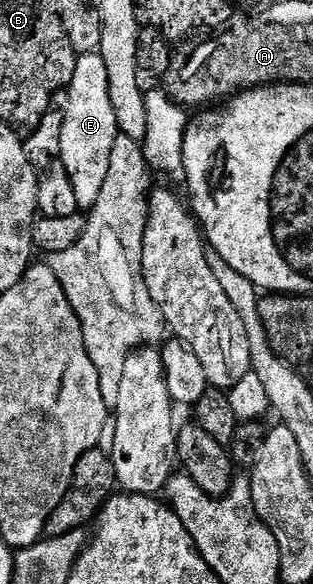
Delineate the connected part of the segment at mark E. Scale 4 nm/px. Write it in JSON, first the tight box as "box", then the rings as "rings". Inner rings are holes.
{"box":[59,52,120,211],"rings":[[[92,52],[79,56],[73,79],[66,89],[67,95],[68,105],[59,128],[60,155],[72,179],[72,191],[76,191],[79,210],[89,211],[100,199],[104,179],[108,177],[115,139],[120,135],[112,109],[111,91],[108,90],[108,69],[101,54]]]}

